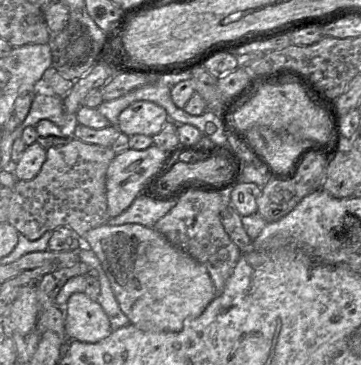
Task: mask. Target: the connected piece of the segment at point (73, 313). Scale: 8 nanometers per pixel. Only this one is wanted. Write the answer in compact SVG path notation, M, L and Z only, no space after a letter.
M84 292L73 293L65 305L65 329L69 340L97 343L112 332L102 306Z

